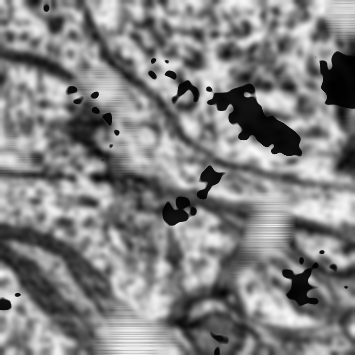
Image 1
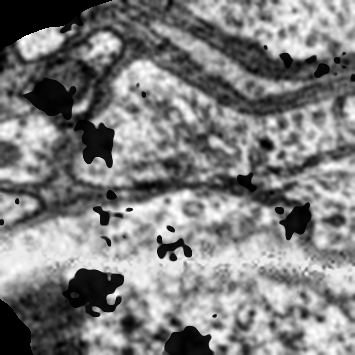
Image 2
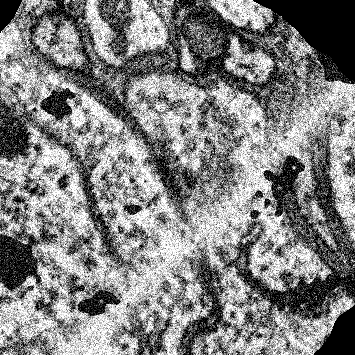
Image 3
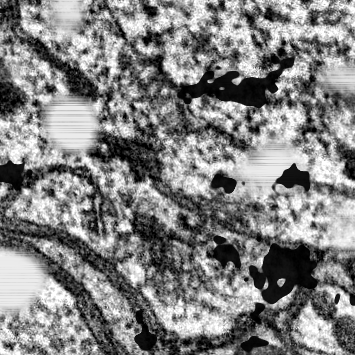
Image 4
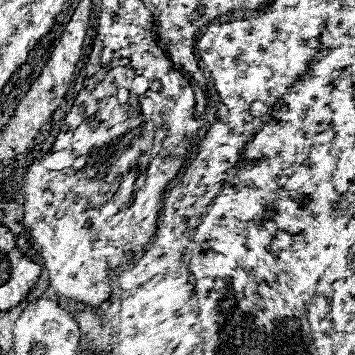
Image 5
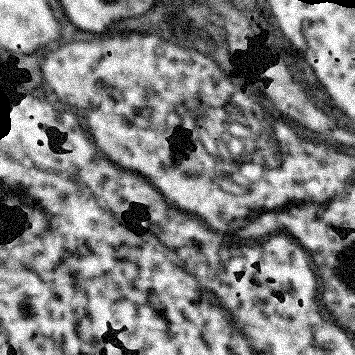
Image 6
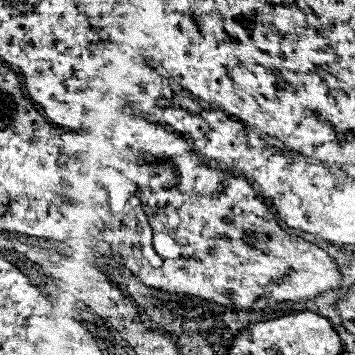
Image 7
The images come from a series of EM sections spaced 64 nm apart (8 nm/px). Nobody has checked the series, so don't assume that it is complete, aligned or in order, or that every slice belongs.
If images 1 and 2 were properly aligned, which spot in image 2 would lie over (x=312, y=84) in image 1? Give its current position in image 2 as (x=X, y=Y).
(x=122, y=350)

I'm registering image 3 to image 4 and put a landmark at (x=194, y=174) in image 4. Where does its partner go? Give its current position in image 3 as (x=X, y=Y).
(x=150, y=223)

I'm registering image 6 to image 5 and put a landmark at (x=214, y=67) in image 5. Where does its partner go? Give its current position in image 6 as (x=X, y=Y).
(x=263, y=247)

